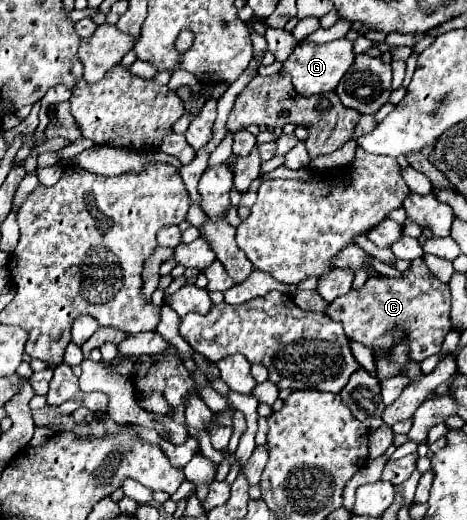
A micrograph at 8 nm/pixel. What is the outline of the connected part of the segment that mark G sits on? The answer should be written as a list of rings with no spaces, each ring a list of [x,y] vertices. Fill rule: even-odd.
[[[335,39],[331,43],[299,43],[291,57],[283,63],[283,69],[287,73],[291,73],[293,77],[293,87],[299,95],[303,97],[311,97],[311,95],[319,95],[319,93],[327,93],[333,91],[337,87],[337,83],[341,81],[341,77],[347,73],[347,69],[353,65],[355,61],[355,53],[353,53],[353,41],[349,39]]]

